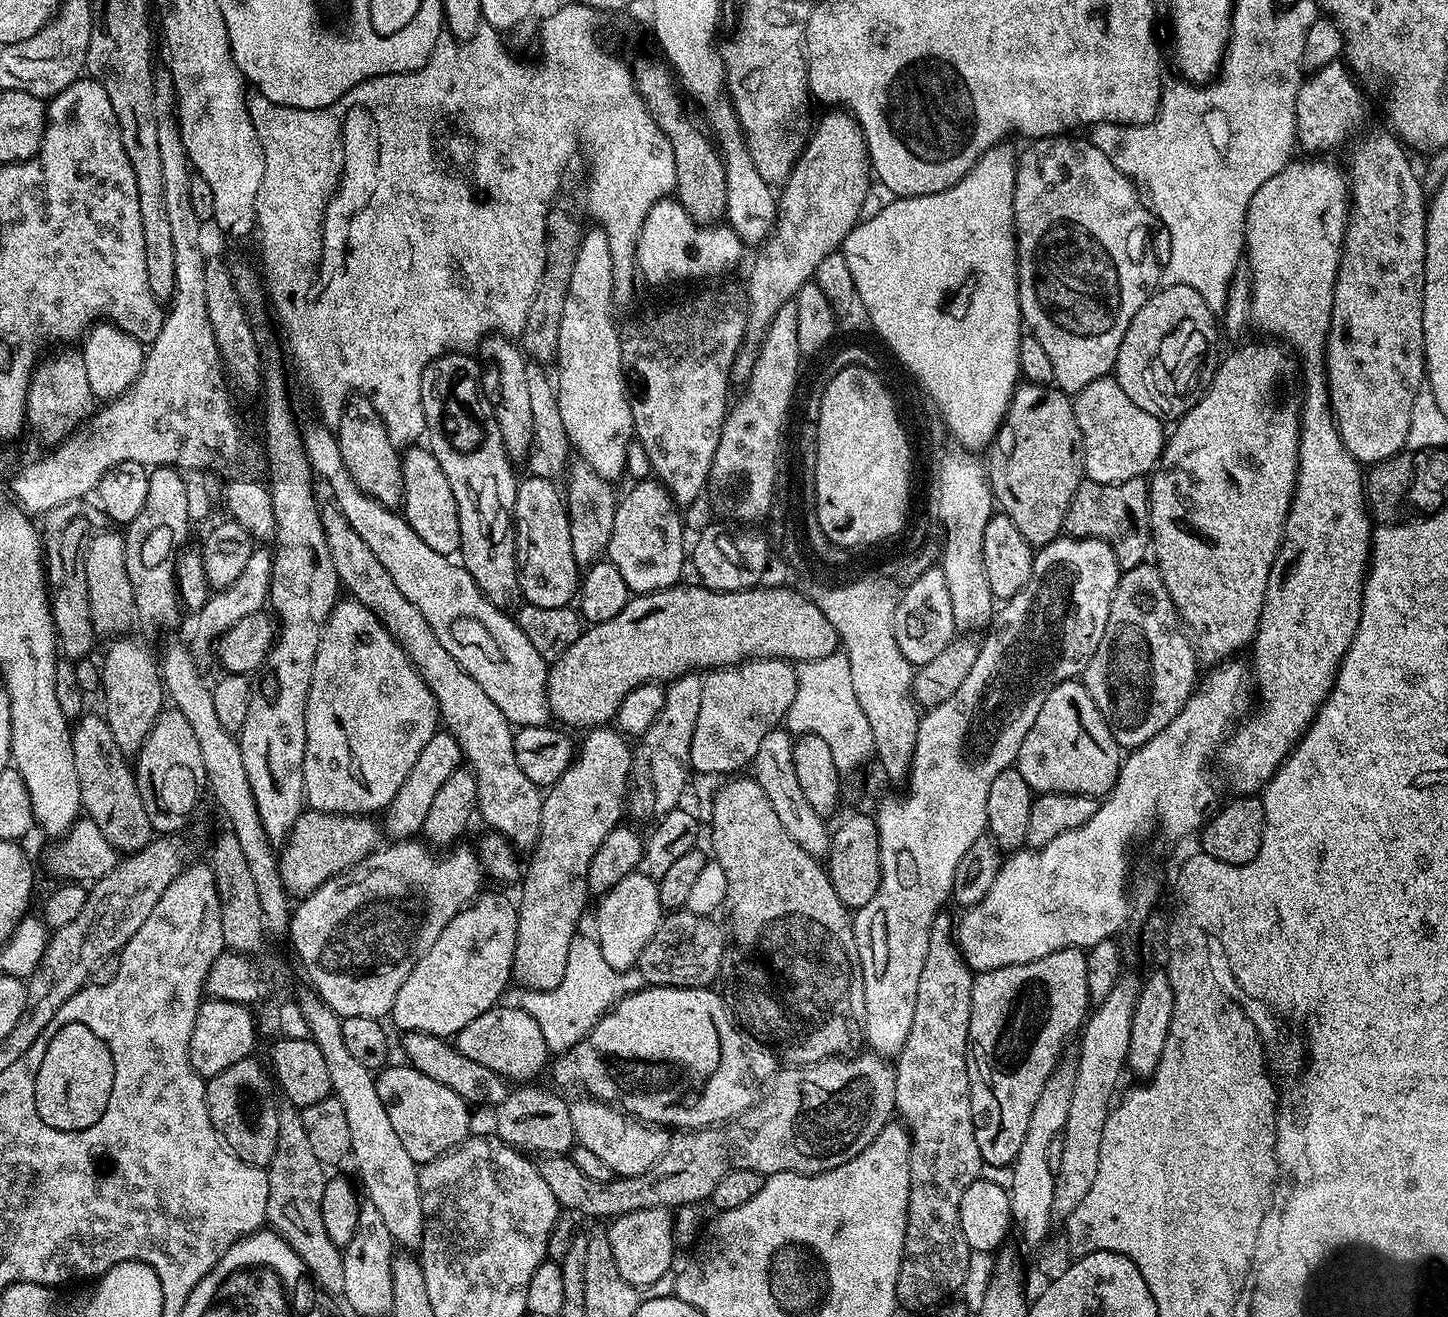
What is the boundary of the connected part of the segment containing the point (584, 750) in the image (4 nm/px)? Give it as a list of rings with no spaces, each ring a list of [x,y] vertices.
[[[612,726],[591,729],[585,736],[572,767],[543,793],[540,837],[519,885],[512,980],[533,992],[554,990],[562,982],[570,946],[578,935],[576,923],[590,899],[590,862],[602,838],[621,823],[620,815],[626,812],[633,745]]]

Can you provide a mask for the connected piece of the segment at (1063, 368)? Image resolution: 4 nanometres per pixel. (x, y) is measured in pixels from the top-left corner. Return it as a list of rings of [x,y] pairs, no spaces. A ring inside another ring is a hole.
[[[1061,134],[1059,136],[1045,136],[1031,141],[1032,144],[1025,152],[1019,153],[1016,162],[1016,189],[1014,190],[1014,218],[1016,219],[1016,255],[1018,257],[1018,275],[1020,277],[1020,314],[1027,331],[1042,347],[1050,357],[1054,365],[1054,384],[1063,392],[1075,394],[1090,386],[1098,378],[1109,375],[1116,367],[1118,358],[1118,346],[1122,346],[1122,338],[1138,310],[1148,300],[1153,292],[1157,291],[1162,280],[1162,264],[1151,252],[1152,248],[1152,224],[1154,216],[1147,203],[1142,199],[1142,192],[1137,185],[1128,179],[1098,146],[1094,146],[1091,139],[1072,140],[1071,135]]]

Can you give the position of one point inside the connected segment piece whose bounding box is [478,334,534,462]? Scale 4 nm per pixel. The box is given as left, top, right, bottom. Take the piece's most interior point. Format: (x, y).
(513, 415)

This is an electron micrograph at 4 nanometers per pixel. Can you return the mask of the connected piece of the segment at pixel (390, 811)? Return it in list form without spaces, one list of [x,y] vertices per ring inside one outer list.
[[[447,730],[436,731],[430,742],[422,746],[422,754],[418,754],[418,762],[414,762],[410,774],[406,774],[406,782],[402,782],[398,794],[394,794],[394,798],[383,813],[383,831],[387,835],[389,832],[397,841],[415,837],[423,829],[426,814],[430,814],[430,805],[434,803],[438,790],[445,784],[446,778],[450,778],[450,774],[454,774],[456,769],[461,767],[461,764],[460,747],[456,739]]]

